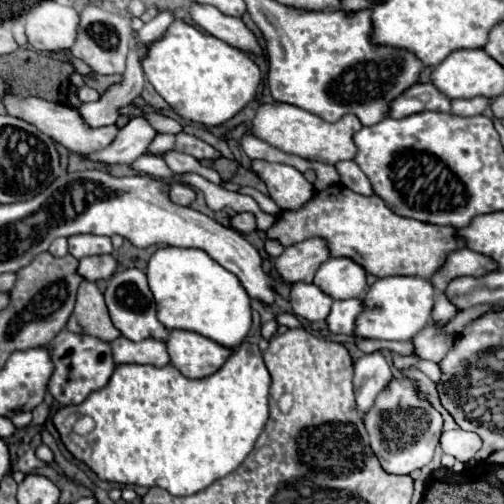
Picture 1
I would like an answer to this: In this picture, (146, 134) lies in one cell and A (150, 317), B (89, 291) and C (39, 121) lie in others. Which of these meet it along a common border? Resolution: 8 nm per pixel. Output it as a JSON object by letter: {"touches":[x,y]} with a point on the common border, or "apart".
{"A":"apart","B":"apart","C":{"touches":[104,147]}}

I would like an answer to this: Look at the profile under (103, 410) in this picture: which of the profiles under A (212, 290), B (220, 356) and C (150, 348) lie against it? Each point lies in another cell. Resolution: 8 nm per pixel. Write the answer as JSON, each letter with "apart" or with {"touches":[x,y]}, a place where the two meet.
{"A":{"touches":[240,344]},"B":{"touches":[202,377]},"C":{"touches":[143,364]}}

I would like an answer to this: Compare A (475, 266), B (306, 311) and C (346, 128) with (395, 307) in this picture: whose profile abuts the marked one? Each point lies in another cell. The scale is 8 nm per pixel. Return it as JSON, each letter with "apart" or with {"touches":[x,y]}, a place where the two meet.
{"A":{"touches":[433,285]},"B":"apart","C":"apart"}

